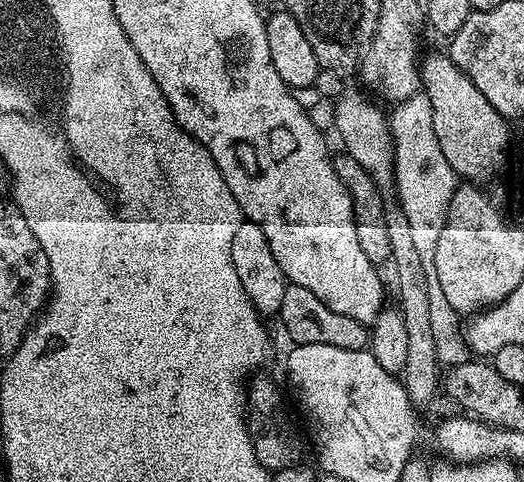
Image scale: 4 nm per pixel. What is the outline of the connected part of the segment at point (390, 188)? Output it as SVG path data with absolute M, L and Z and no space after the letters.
M343 92L333 102L334 125L342 136L341 148L349 153L355 166L367 173L372 183L382 194L382 210L384 225L388 227L388 243L390 244L390 261L394 265L394 277L398 280L398 301L396 307L404 315L404 327L408 327L408 359L400 374L402 386L408 391L408 399L415 410L423 411L440 393L440 382L444 377L444 369L438 359L436 339L432 336L432 322L428 312L428 278L424 276L424 263L412 239L412 230L408 219L400 207L394 187L394 136L390 134L390 123L387 114L381 113L375 102L365 92Z

